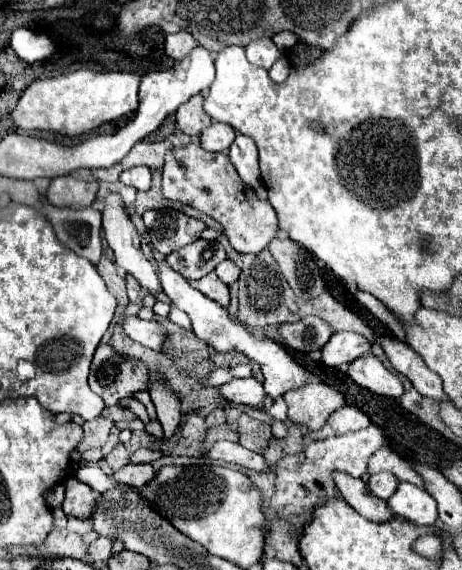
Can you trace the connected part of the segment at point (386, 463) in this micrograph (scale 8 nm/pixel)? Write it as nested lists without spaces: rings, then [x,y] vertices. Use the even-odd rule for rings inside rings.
[[[384,445],[384,449],[378,449],[370,459],[368,459],[368,473],[380,473],[380,471],[392,471],[400,481],[408,481],[414,485],[422,487],[420,475],[404,461],[396,451]]]

